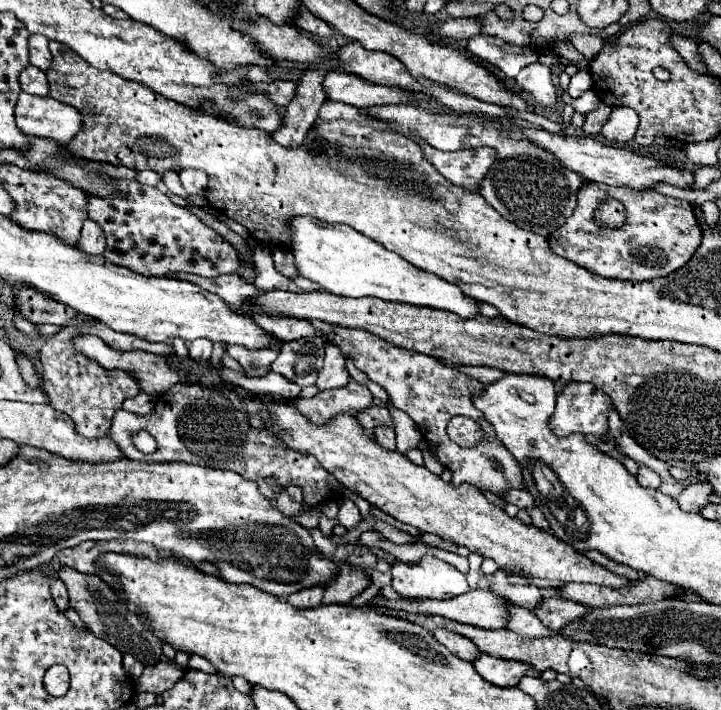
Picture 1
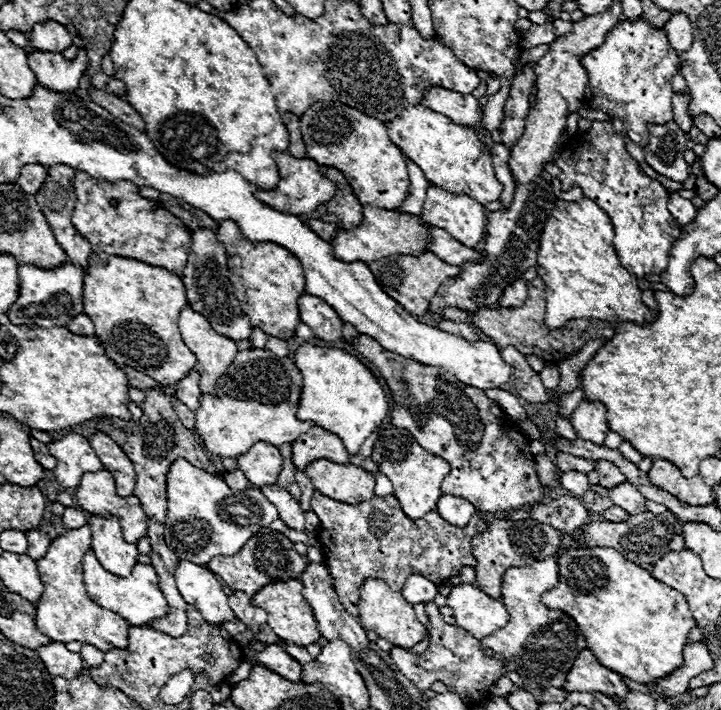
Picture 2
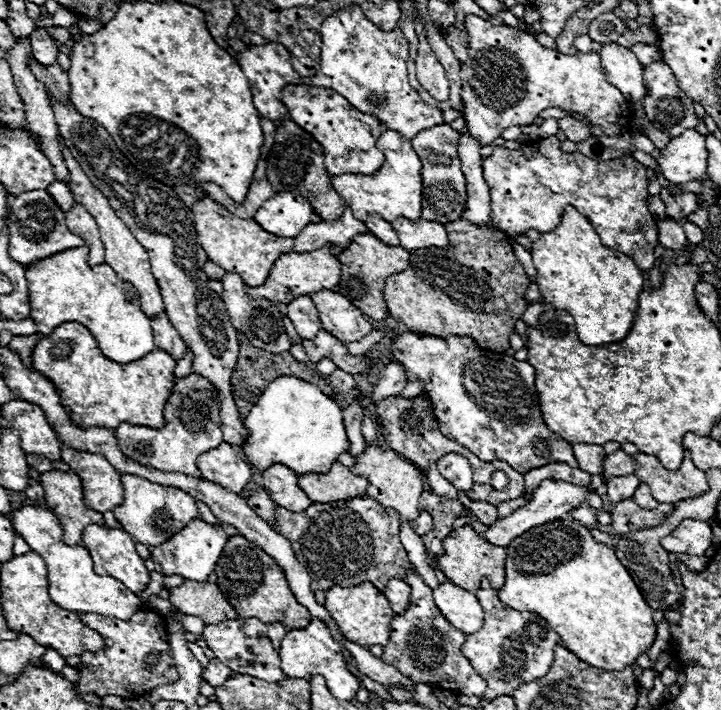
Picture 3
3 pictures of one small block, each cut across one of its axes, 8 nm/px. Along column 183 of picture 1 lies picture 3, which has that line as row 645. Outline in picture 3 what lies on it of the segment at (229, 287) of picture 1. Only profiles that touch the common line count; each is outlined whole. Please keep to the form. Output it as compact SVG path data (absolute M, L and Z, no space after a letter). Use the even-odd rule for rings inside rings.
M280 622L268 624L268 636L270 636L270 640L272 640L272 644L274 644L276 650L280 648L280 642L282 642L282 638L284 638L284 632L286 632L286 628L284 628Z

